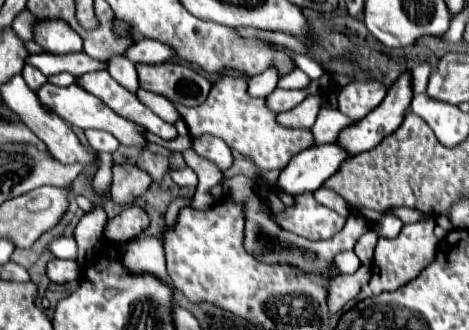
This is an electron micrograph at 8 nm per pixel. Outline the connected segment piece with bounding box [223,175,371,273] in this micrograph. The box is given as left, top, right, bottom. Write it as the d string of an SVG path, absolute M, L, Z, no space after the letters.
M235 175L231 179L225 179L223 181L223 189L225 189L225 193L231 193L235 201L245 201L245 205L247 205L247 211L245 211L245 215L247 215L247 223L245 223L245 249L253 257L257 257L259 261L265 261L265 263L289 263L289 265L295 265L295 267L301 267L301 269L323 273L327 269L329 261L337 253L347 251L347 249L354 249L361 235L371 229L367 219L363 219L357 213L351 213L347 217L347 223L345 223L343 231L339 231L335 237L331 237L327 241L309 241L309 239L303 239L303 237L297 237L293 233L287 233L287 231L279 229L269 219L269 211L265 209L265 203L261 203L261 197L257 195L257 187L255 187L255 183L249 177Z

